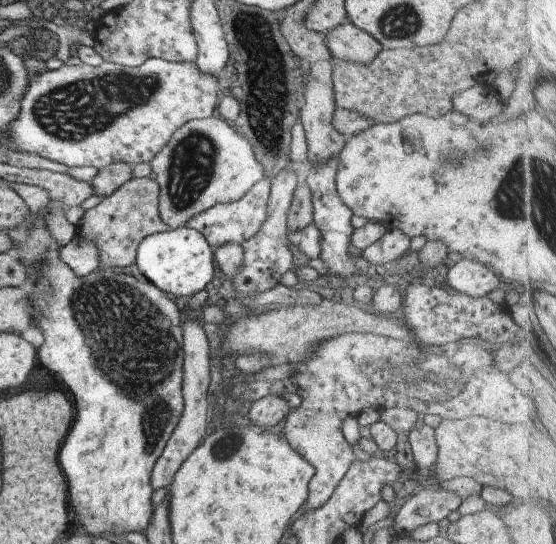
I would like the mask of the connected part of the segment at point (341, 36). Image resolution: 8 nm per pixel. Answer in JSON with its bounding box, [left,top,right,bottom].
[325,21,382,64]

